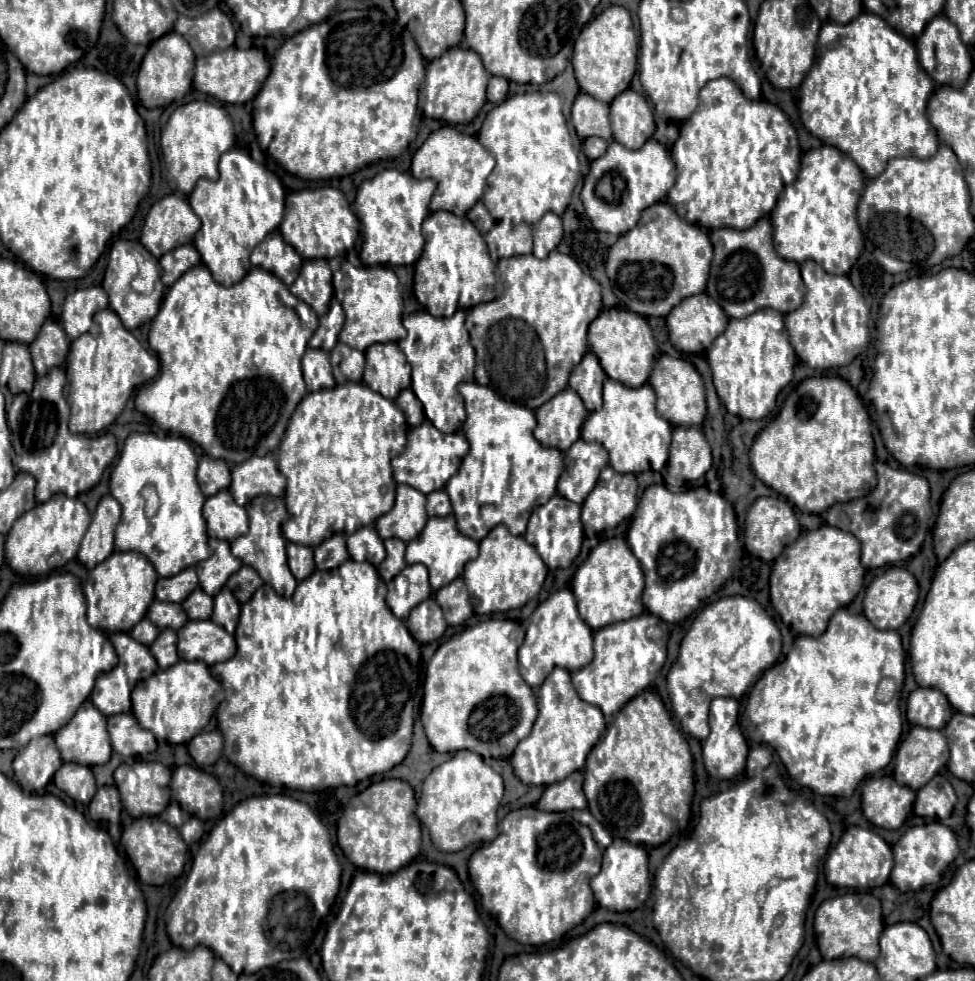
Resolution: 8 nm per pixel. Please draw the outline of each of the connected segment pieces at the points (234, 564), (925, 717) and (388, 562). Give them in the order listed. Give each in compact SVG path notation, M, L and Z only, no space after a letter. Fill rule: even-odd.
M211 538L209 540L209 548L211 548L211 556L207 560L199 562L195 566L195 570L199 574L201 588L209 596L215 596L223 588L223 584L227 582L227 578L231 574L235 574L235 570L239 570L239 566L243 566L243 564L239 562L239 558L235 558L231 554L229 542Z
M917 688L909 694L907 720L911 724L933 728L933 730L943 730L951 714L953 714L951 704L947 702L945 694L939 692L937 688Z
M389 538L385 540L385 548L387 548L387 558L383 560L383 564L377 570L381 578L389 582L407 566L405 564L405 542L399 538Z

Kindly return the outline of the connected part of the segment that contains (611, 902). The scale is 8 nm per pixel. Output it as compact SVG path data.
M623 838L613 840L613 844L603 854L601 872L591 880L591 888L595 892L599 906L603 906L603 908L609 908L613 912L625 912L625 910L641 908L651 894L647 850L643 846L627 842Z

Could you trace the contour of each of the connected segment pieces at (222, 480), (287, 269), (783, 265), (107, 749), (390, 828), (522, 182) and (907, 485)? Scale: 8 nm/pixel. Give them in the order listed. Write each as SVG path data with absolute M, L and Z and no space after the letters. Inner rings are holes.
M203 455L203 458L199 459L197 482L199 482L199 486L201 486L201 490L203 490L205 496L213 496L219 490L229 488L231 474L229 474L227 462Z
M271 232L251 254L251 264L275 274L281 282L291 286L299 276L303 258L283 240L279 232Z
M761 218L747 230L717 228L709 236L715 246L715 258L711 262L707 294L723 306L729 318L745 318L761 308L773 308L787 314L801 306L805 286L799 274L799 264L787 262L775 254L769 218Z
M91 700L83 702L75 716L55 734L63 762L79 762L83 766L107 764L111 758L111 742L107 738L107 718L95 710Z
M387 778L371 784L349 800L337 824L337 842L345 856L359 868L391 874L407 866L421 848L421 822L415 816L415 794L405 780Z
M525 92L507 98L505 102L497 104L485 118L481 130L479 130L479 142L495 156L497 164L487 178L487 190L483 194L483 204L487 206L489 214L493 214L495 224L492 229L485 235L485 241L489 250L490 257L493 261L498 261L499 248L497 248L497 222L510 222L510 224L535 224L545 212L555 212L563 214L573 188L579 178L579 158L577 152L573 152L569 128L565 122L565 116L561 112L561 98L555 92Z
M885 462L875 464L879 484L865 496L847 504L835 504L827 510L825 522L829 526L851 532L861 542L861 564L865 568L881 568L885 564L903 562L921 550L925 540L931 506L929 506L929 482L913 472L895 470Z

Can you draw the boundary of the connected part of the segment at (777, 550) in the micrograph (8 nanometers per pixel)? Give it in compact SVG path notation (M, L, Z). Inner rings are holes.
M763 496L757 498L749 512L747 512L747 520L745 520L745 548L765 560L765 562L773 562L789 544L793 544L799 536L801 528L797 522L797 516L793 512L793 506L783 498L783 496Z

